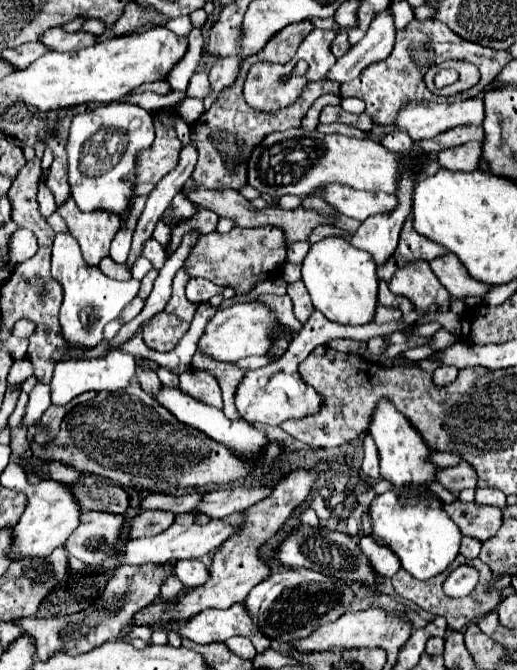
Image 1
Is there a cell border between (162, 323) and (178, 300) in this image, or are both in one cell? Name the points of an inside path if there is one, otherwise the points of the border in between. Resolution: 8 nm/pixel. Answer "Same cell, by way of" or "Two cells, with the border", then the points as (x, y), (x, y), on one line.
Two cells, with the border (164, 311), (166, 312), (166, 314), (174, 314), (174, 316), (178, 316), (178, 318), (181, 318), (182, 320), (191, 322)

